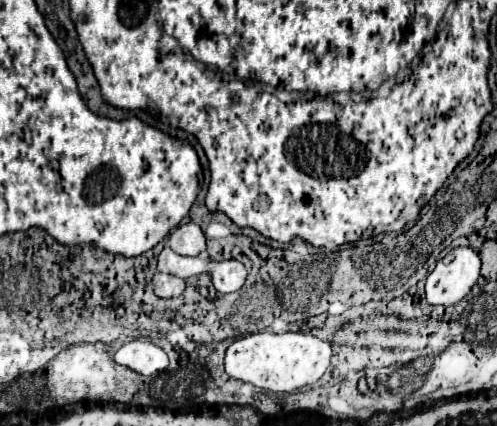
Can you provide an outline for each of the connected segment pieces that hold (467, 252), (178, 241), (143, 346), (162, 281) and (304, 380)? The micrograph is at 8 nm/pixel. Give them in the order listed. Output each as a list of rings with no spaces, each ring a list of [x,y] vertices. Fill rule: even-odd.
[[[454,248],[446,254],[426,278],[428,304],[458,304],[478,282],[480,260],[472,248]]]
[[[188,222],[172,230],[172,234],[168,236],[168,246],[180,256],[198,256],[206,250],[206,240],[200,226]]]
[[[132,340],[132,342],[124,344],[116,352],[114,360],[122,366],[132,368],[134,372],[138,372],[142,376],[150,376],[154,372],[166,370],[166,366],[168,366],[166,352],[148,340]]]
[[[156,272],[152,282],[154,282],[154,292],[160,298],[180,296],[184,292],[184,288],[186,288],[186,282],[182,278],[172,276],[172,274],[164,274],[164,272]]]
[[[256,332],[232,342],[226,350],[226,372],[242,382],[250,382],[258,388],[272,392],[292,392],[302,386],[314,384],[320,380],[330,364],[330,342],[314,338],[302,332],[270,334]]]

